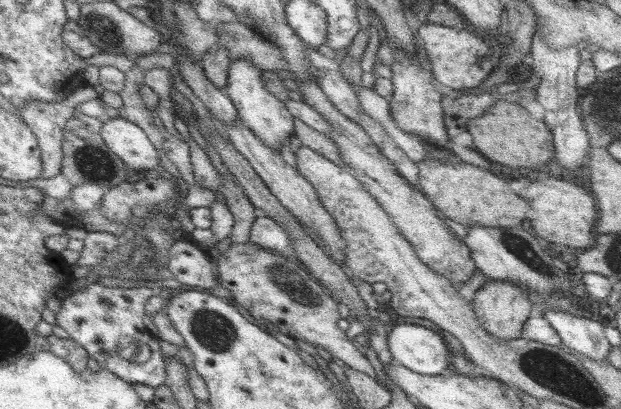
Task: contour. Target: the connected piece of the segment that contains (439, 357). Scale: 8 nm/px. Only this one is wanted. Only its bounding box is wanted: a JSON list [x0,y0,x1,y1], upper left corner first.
[387,324,449,376]

